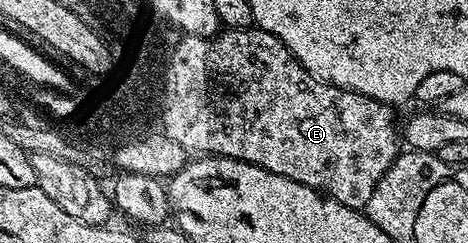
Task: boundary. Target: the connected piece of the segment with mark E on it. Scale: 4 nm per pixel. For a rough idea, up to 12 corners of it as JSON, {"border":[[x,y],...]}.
{"border":[[252,25],[175,43],[162,132],[366,208],[392,104]]}

